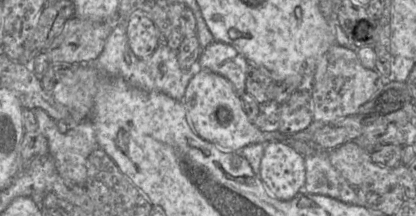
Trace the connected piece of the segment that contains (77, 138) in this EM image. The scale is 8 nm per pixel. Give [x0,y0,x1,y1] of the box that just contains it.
[32,108,98,186]

